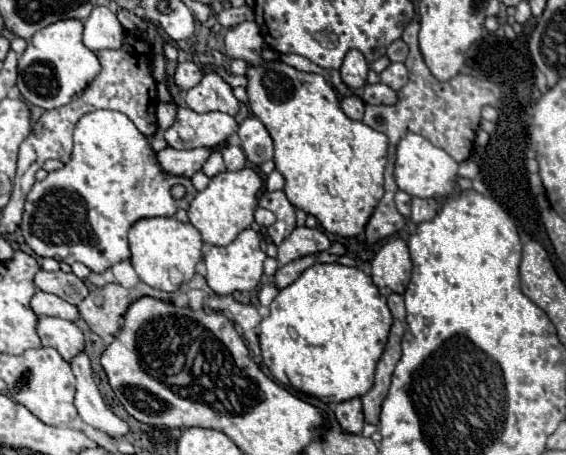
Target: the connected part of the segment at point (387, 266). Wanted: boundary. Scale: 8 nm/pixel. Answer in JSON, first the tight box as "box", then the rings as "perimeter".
{"box":[373,239,411,293],"perimeter":[[[391,239],[385,243],[373,259],[373,283],[383,289],[387,287],[393,293],[405,293],[405,287],[411,279],[411,257],[409,247],[403,239]]]}

